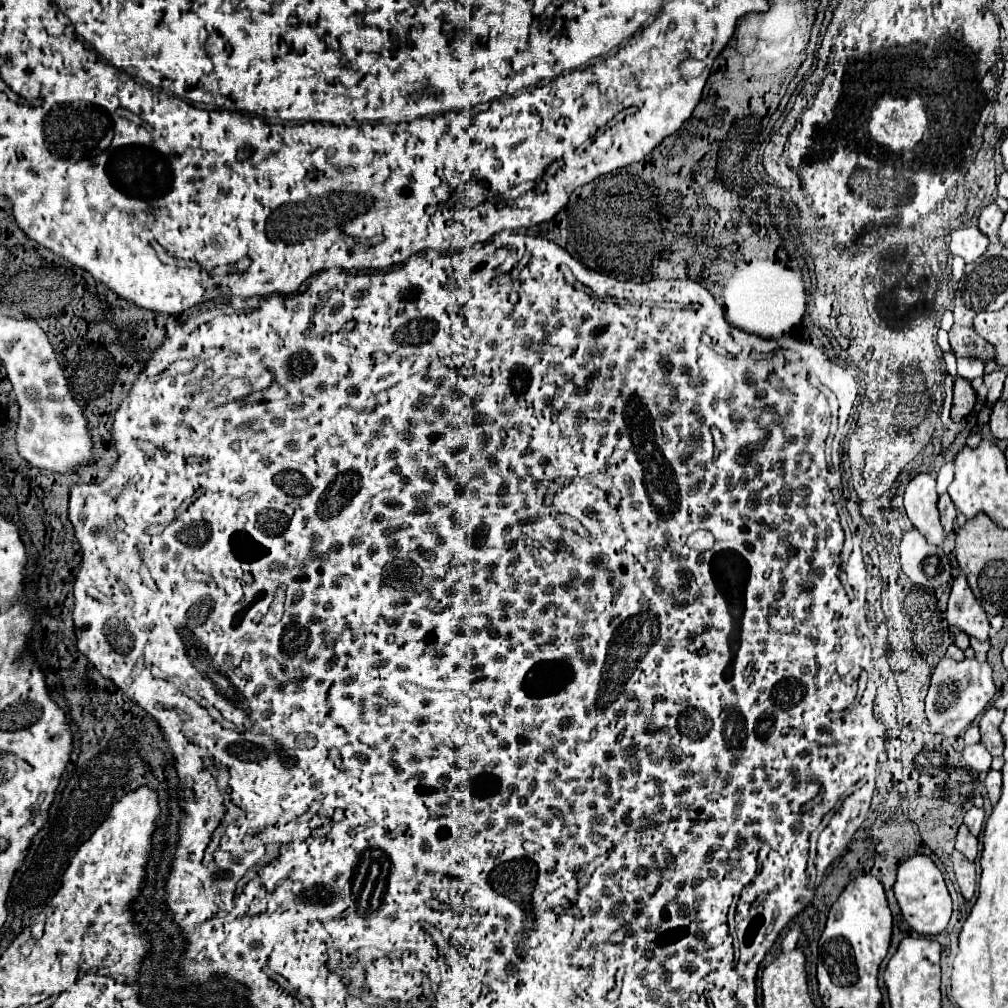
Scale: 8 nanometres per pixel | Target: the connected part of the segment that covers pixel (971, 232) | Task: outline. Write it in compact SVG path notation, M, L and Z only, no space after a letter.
M975 226L959 228L951 234L949 250L953 256L961 256L965 262L977 260L989 246L989 238Z

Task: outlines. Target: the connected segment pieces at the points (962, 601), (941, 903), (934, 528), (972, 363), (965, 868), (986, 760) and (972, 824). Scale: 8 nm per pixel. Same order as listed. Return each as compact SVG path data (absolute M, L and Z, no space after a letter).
M957 576L953 582L953 590L947 604L947 620L963 630L969 636L979 640L987 640L989 636L989 618L985 610L979 606L979 600L971 592L965 576Z
M917 854L917 856L909 858L907 862L903 862L897 870L897 882L895 882L893 890L895 890L895 898L901 906L901 914L903 914L905 922L915 932L925 934L925 936L935 936L947 928L951 912L953 912L951 896L949 896L941 870L935 866L935 862L929 856Z
M917 474L905 488L905 510L913 526L927 538L927 542L939 546L945 532L939 524L935 478L931 474Z
M957 358L957 370L961 378L973 380L977 376L983 376L983 362L979 358Z
M957 850L951 854L953 858L953 868L955 868L955 876L957 876L957 884L961 888L961 894L965 900L971 900L973 892L975 892L975 884L977 884L977 872L975 872L975 864L967 858L963 858L963 854L959 854Z
M983 744L965 746L963 758L965 758L965 762L967 762L973 770L977 770L977 772L989 772L989 768L991 768L991 754L985 750Z
M973 806L973 808L969 808L969 810L965 812L965 824L967 824L967 828L971 830L971 834L975 834L975 836L979 836L979 832L981 832L981 828L983 828L983 820L985 820L983 808Z

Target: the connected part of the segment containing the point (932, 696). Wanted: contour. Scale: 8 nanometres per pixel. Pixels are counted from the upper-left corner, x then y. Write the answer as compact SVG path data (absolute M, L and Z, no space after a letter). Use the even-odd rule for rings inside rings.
M949 656L941 658L931 674L931 686L925 698L925 714L931 730L935 734L941 734L943 738L959 736L985 710L985 706L993 700L995 692L997 686L993 682L993 666L987 660L979 660L977 656L965 658L961 662ZM955 696L959 696L959 700L963 702L957 702Z

